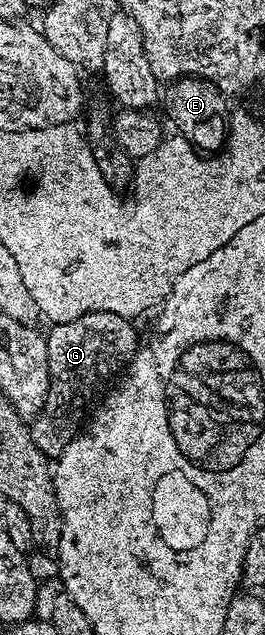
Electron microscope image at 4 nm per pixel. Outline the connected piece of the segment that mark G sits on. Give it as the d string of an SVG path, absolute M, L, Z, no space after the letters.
M94 311L61 325L53 324L52 330L47 330L50 383L46 403L30 425L32 441L45 457L55 459L62 455L64 448L76 438L78 427L85 424L86 414L93 404L92 396L116 372L119 374L125 367L131 366L138 348L136 329L132 325L135 324L122 315Z

